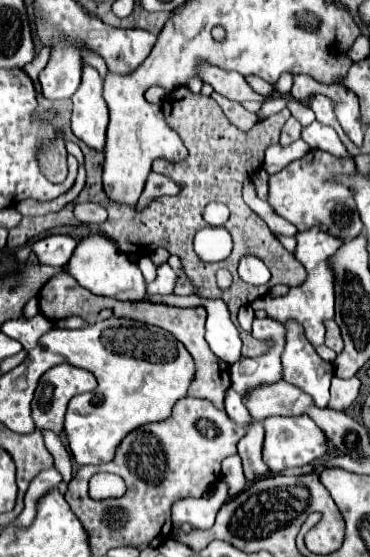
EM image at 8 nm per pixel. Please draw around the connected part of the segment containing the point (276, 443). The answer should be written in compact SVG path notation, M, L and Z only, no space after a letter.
M305 415L301 417L269 417L263 421L265 425L265 443L263 443L263 457L265 463L273 473L283 473L285 469L295 469L313 463L329 453L325 433Z

